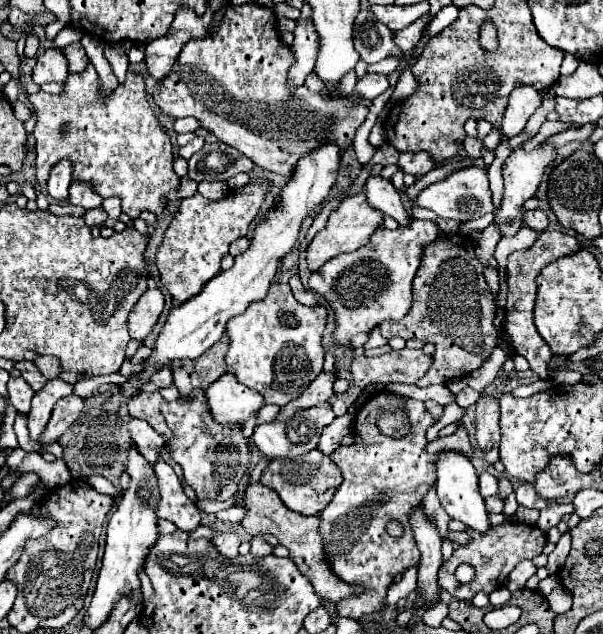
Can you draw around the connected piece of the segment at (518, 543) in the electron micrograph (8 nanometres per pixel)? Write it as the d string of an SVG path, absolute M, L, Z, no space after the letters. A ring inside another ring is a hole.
M500 524L500 526L490 528L490 532L486 536L482 536L482 534L478 534L478 532L470 530L470 528L468 528L468 532L472 536L472 542L468 546L456 548L454 554L452 554L452 558L448 562L444 562L442 568L440 568L440 584L444 586L444 590L448 590L450 594L454 594L460 600L472 600L474 594L478 594L478 592L490 594L490 592L498 590L500 582L502 582L502 586L506 584L508 574L514 570L514 566L520 560L526 560L526 558L532 560L534 556L542 554L544 544L546 544L546 532L542 532L538 526L528 526L528 524ZM460 564L470 564L476 570L476 576L474 576L472 582L460 584L456 580L454 572L456 572L456 568Z

